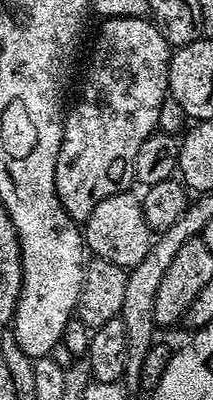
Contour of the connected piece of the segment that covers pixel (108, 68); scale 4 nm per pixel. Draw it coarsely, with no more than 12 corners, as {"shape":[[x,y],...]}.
{"shape":[[105,19],[55,165],[74,221],[134,186],[171,48]]}

